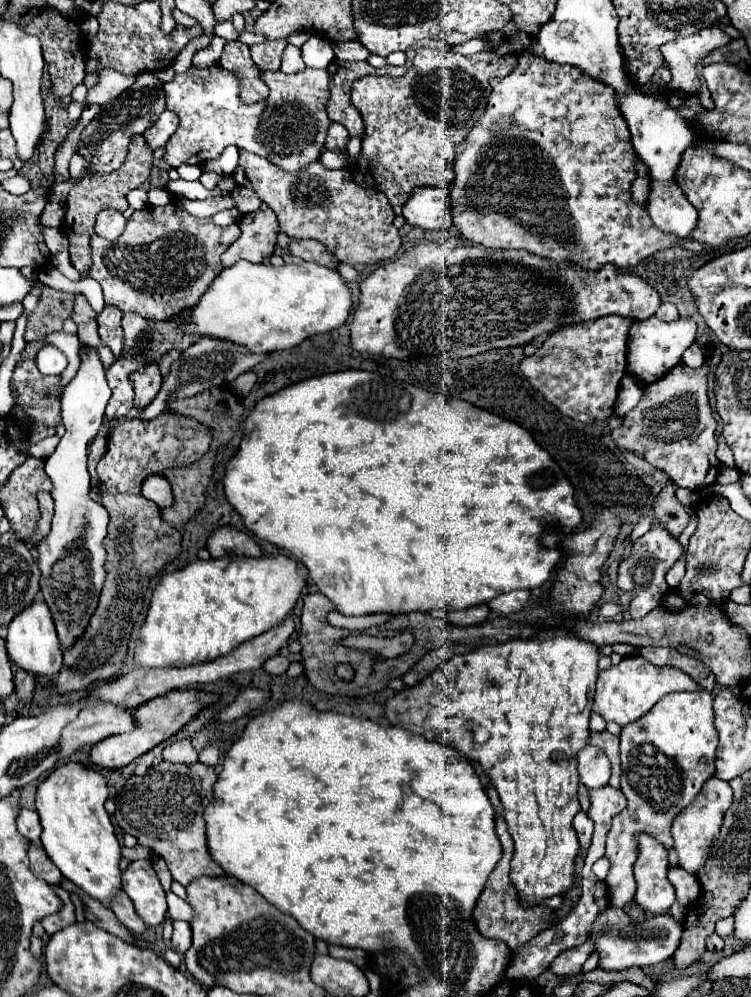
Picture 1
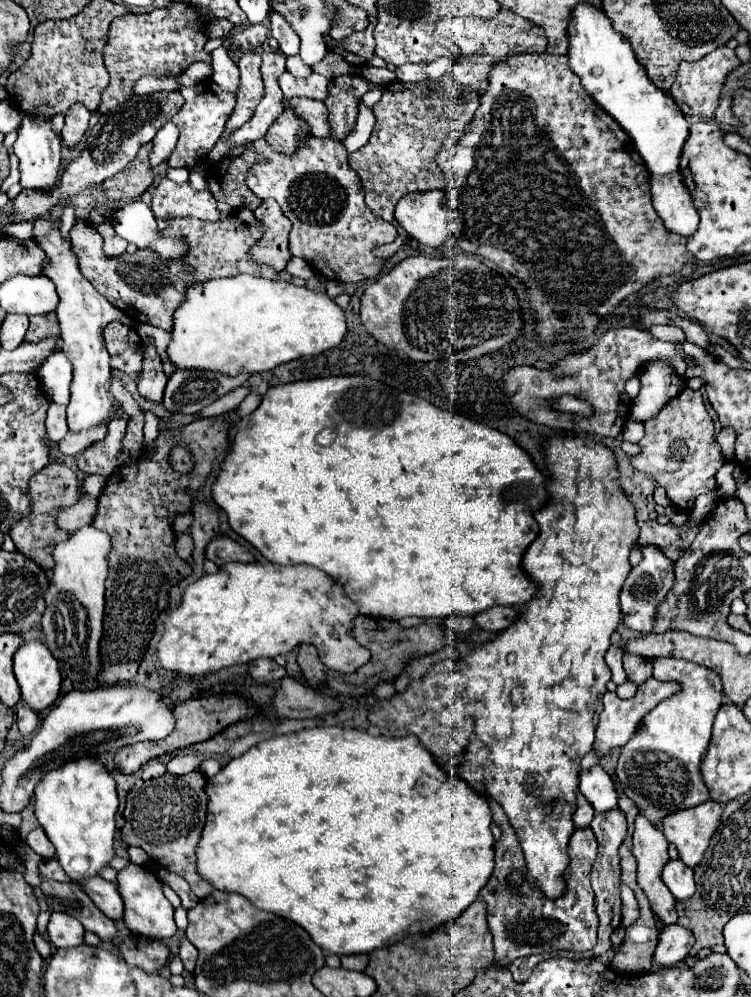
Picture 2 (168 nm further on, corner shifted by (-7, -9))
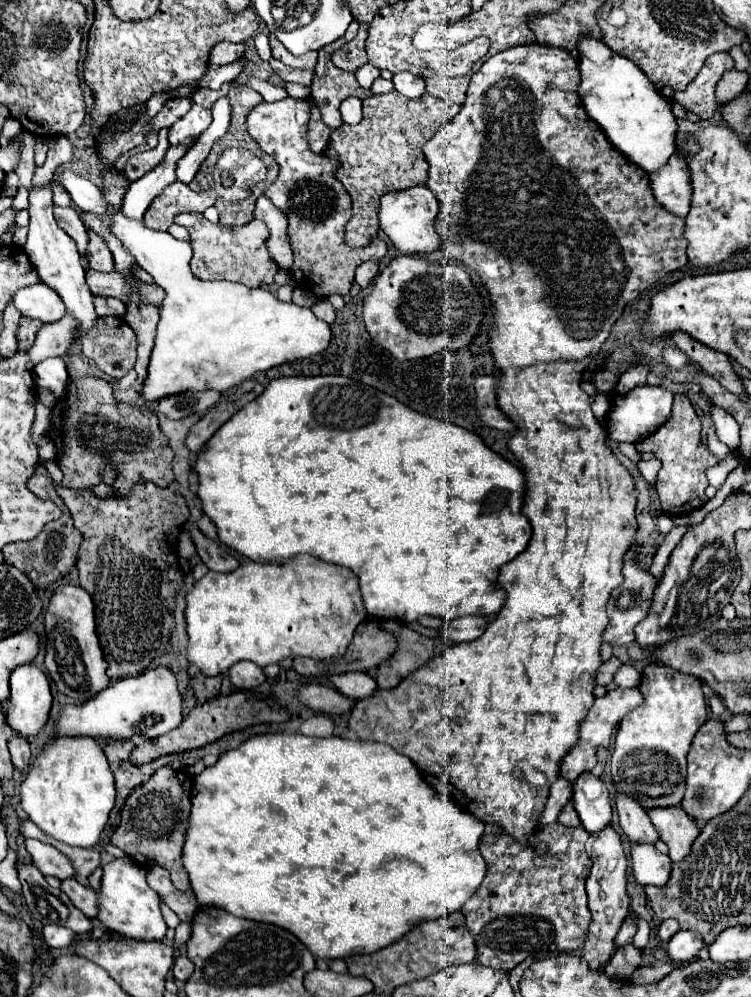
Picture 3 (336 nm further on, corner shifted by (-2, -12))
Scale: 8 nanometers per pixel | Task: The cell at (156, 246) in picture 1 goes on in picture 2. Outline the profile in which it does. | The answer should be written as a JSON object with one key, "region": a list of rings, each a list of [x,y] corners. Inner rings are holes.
{"region":[[[236,210],[226,220],[204,222],[198,218],[174,218],[168,222],[164,236],[182,236],[190,242],[190,252],[180,262],[164,262],[154,252],[138,250],[134,256],[124,254],[120,258],[108,258],[102,252],[102,238],[98,232],[88,226],[82,218],[76,218],[76,224],[70,230],[72,248],[80,258],[80,270],[92,286],[108,298],[116,308],[134,318],[140,324],[152,324],[162,330],[172,330],[174,310],[180,306],[186,288],[192,282],[208,282],[214,278],[252,274],[268,280],[276,280],[280,274],[266,264],[252,260],[250,248],[258,244],[264,236],[264,226],[258,224],[252,210]]]}

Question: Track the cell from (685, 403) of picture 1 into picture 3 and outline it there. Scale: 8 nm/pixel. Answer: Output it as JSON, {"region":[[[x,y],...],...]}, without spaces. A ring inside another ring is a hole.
{"region":[[[675,395],[673,401],[673,413],[671,419],[659,427],[653,435],[647,439],[635,443],[635,449],[639,453],[653,453],[655,459],[661,461],[661,469],[657,473],[657,493],[661,501],[661,509],[667,515],[689,515],[691,511],[699,509],[703,503],[707,503],[705,489],[707,479],[705,471],[713,465],[717,465],[717,457],[713,457],[707,449],[707,445],[701,441],[701,421],[697,417],[697,411],[693,409],[687,395]],[[701,499],[701,501],[697,501]]]}

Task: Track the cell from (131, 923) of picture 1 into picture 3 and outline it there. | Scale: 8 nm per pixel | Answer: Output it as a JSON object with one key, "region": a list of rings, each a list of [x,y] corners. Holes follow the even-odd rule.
{"region":[[[65,879],[61,883],[61,889],[71,897],[75,907],[79,907],[87,917],[95,919],[99,913],[99,897],[93,887],[81,885],[77,879]]]}

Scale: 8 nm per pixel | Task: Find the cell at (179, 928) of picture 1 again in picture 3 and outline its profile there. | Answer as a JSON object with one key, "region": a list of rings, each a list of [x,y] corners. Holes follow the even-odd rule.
{"region":[[[177,957],[175,959],[175,965],[173,965],[173,975],[175,975],[175,979],[179,979],[179,981],[187,981],[189,977],[191,977],[191,973],[193,973],[193,963],[191,963],[191,959],[189,957]]]}

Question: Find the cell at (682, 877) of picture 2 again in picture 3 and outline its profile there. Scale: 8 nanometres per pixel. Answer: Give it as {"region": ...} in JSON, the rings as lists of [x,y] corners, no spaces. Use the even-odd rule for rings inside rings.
{"region":[[[653,845],[631,847],[633,875],[641,885],[665,887],[671,877],[671,859],[669,855],[659,853]]]}

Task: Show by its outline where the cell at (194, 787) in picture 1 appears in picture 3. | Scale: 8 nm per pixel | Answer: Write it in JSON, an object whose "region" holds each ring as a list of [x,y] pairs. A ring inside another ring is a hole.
{"region":[[[161,767],[141,787],[137,787],[121,809],[121,825],[111,835],[111,843],[133,857],[141,867],[161,865],[171,873],[171,881],[181,891],[191,891],[189,875],[183,867],[181,855],[185,845],[185,833],[191,817],[191,787],[193,779],[183,771]]]}

